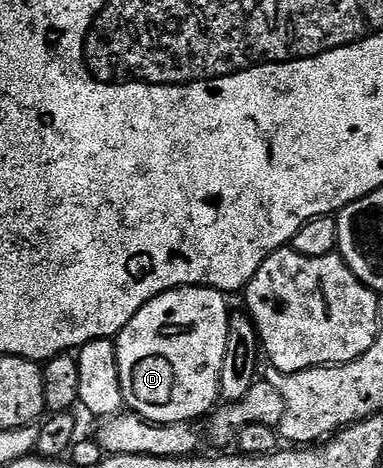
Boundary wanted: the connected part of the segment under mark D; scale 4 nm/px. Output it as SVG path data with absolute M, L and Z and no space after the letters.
M186 286L184 288L173 288L170 292L159 294L151 302L147 302L123 326L123 330L115 337L117 345L117 361L119 362L119 382L123 386L123 398L128 411L137 412L143 419L151 421L152 424L178 424L179 422L197 422L200 416L208 417L214 411L219 400L221 387L219 386L219 370L223 370L223 353L227 351L227 330L229 329L229 318L231 309L227 301L226 293L218 292L215 288L203 288L200 286Z

